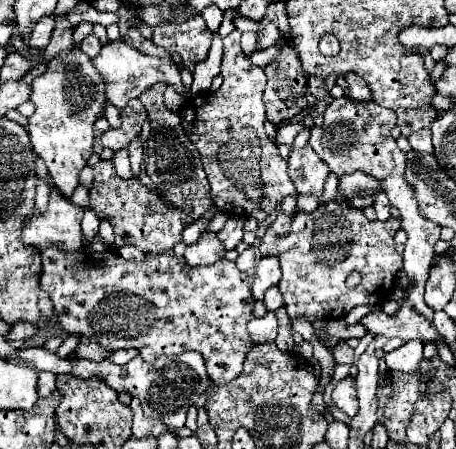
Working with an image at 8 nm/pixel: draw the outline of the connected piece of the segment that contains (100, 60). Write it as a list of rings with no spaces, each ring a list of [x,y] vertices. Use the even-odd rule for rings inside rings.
[[[117,40],[117,42],[109,42],[101,48],[101,52],[93,58],[93,66],[97,68],[97,72],[101,74],[101,78],[105,80],[105,88],[107,88],[107,100],[123,110],[127,106],[127,103],[131,98],[137,98],[145,88],[157,84],[157,82],[167,82],[169,86],[173,86],[177,92],[183,90],[183,84],[181,84],[181,74],[179,74],[179,68],[177,64],[173,62],[167,62],[167,60],[161,60],[161,58],[155,58],[155,56],[145,56],[141,54],[139,50],[127,46],[125,42]]]

